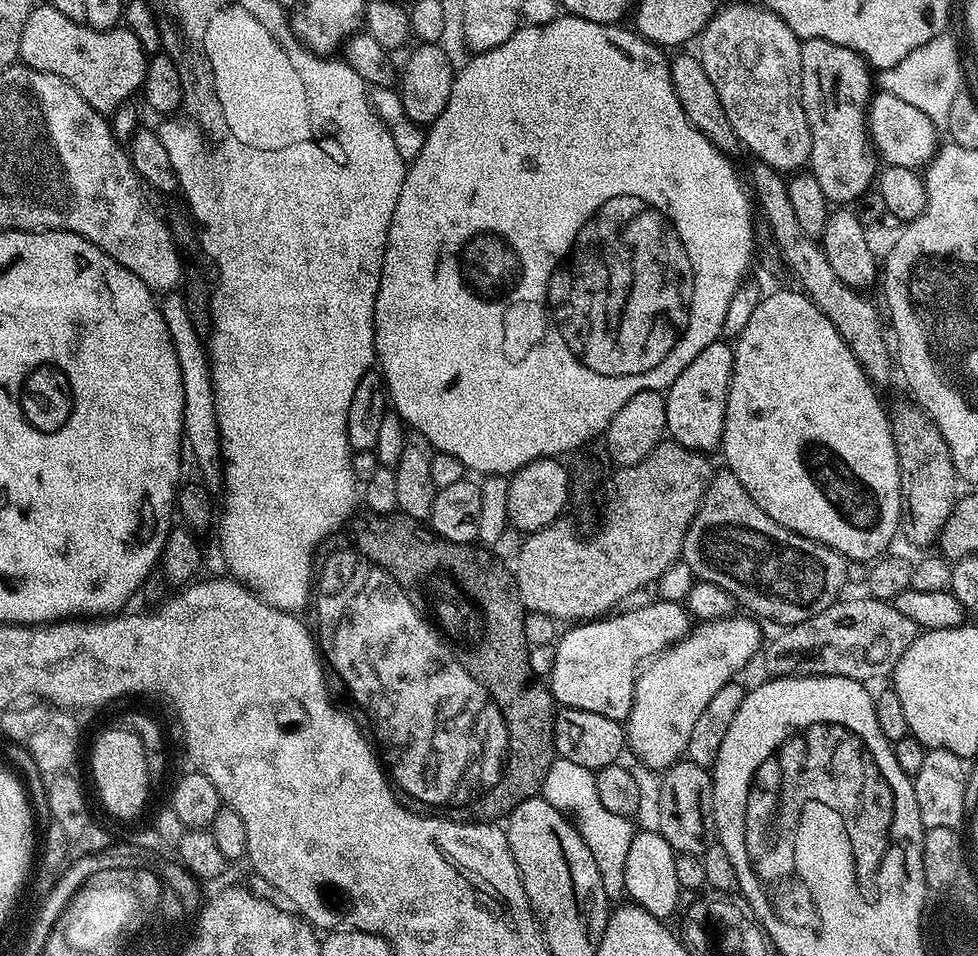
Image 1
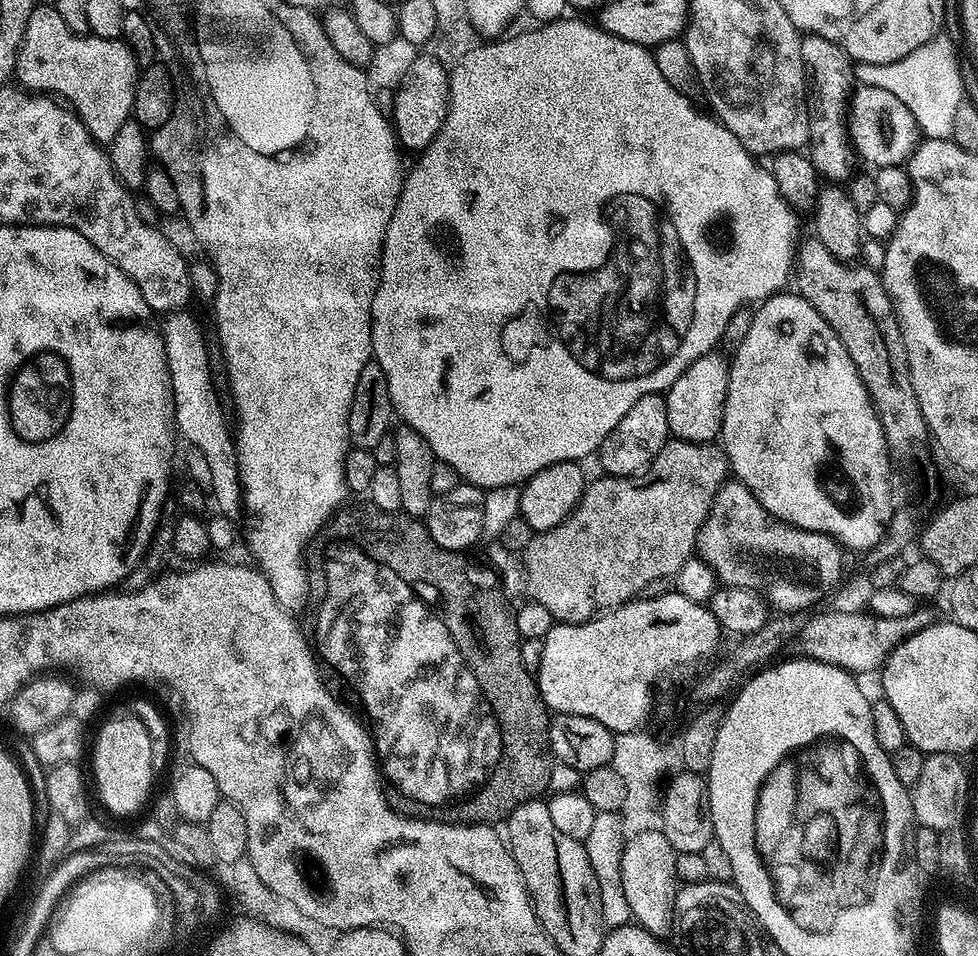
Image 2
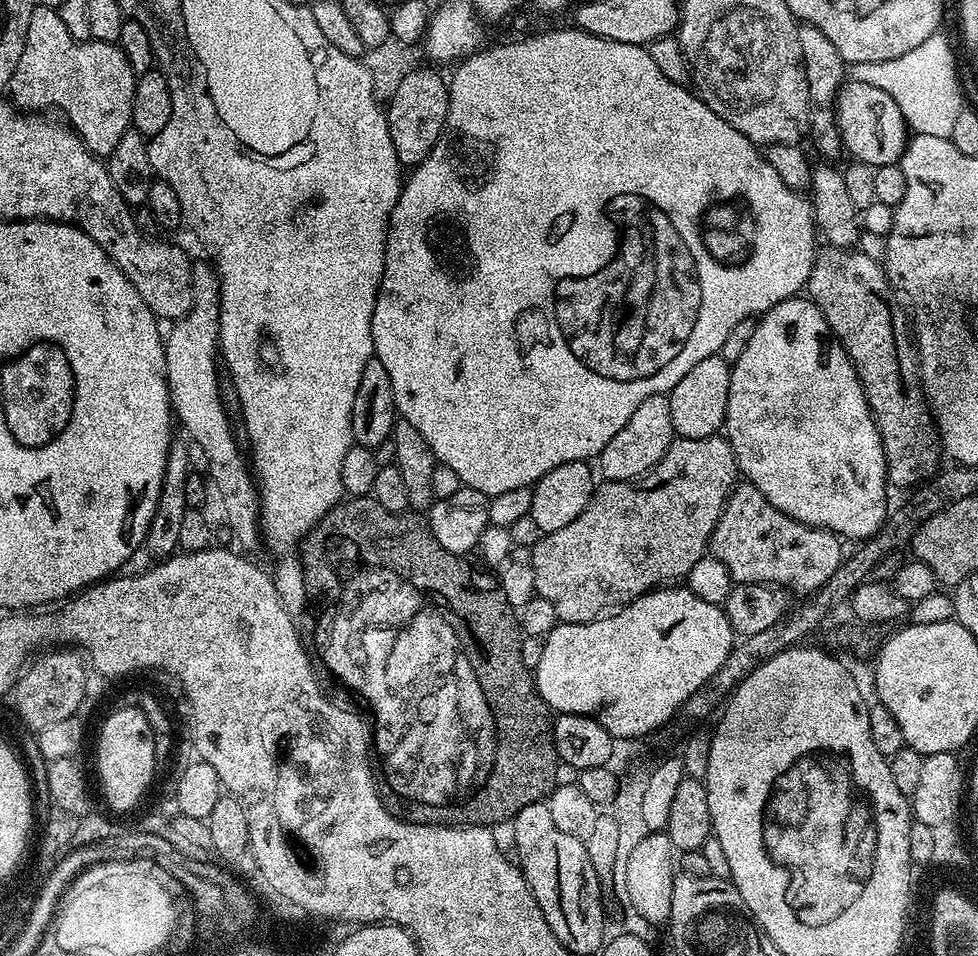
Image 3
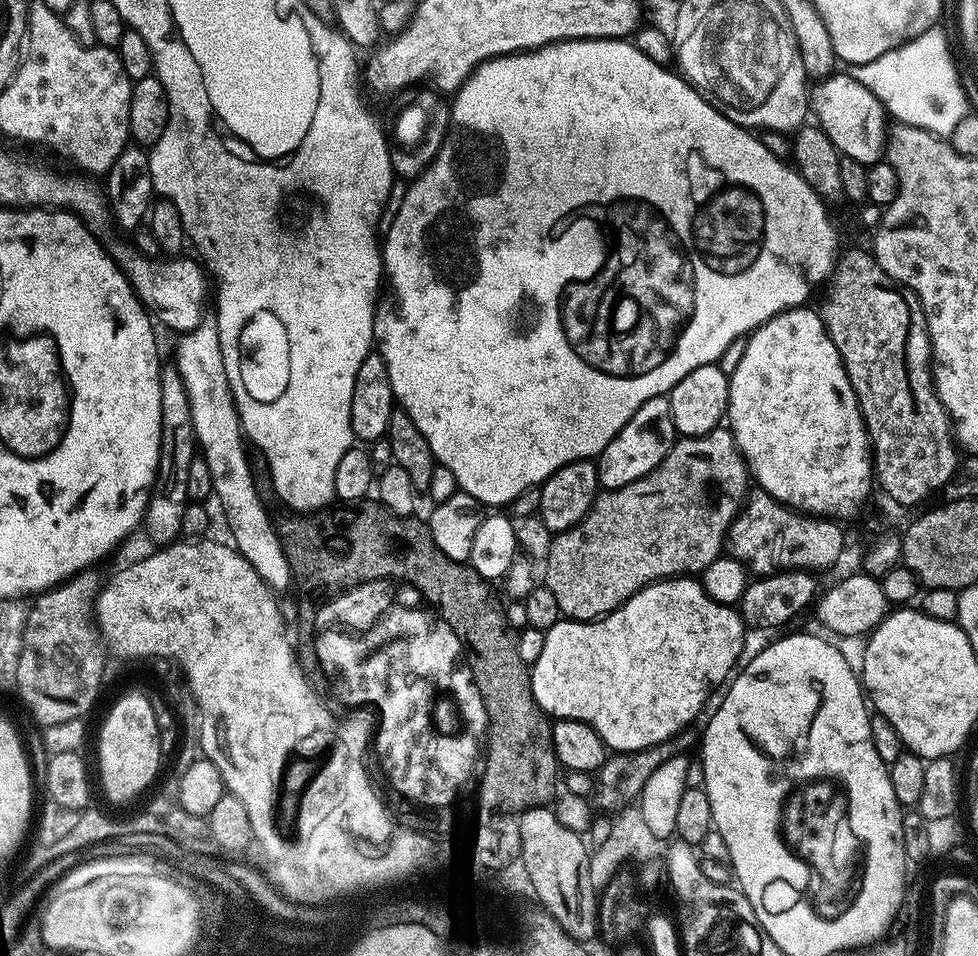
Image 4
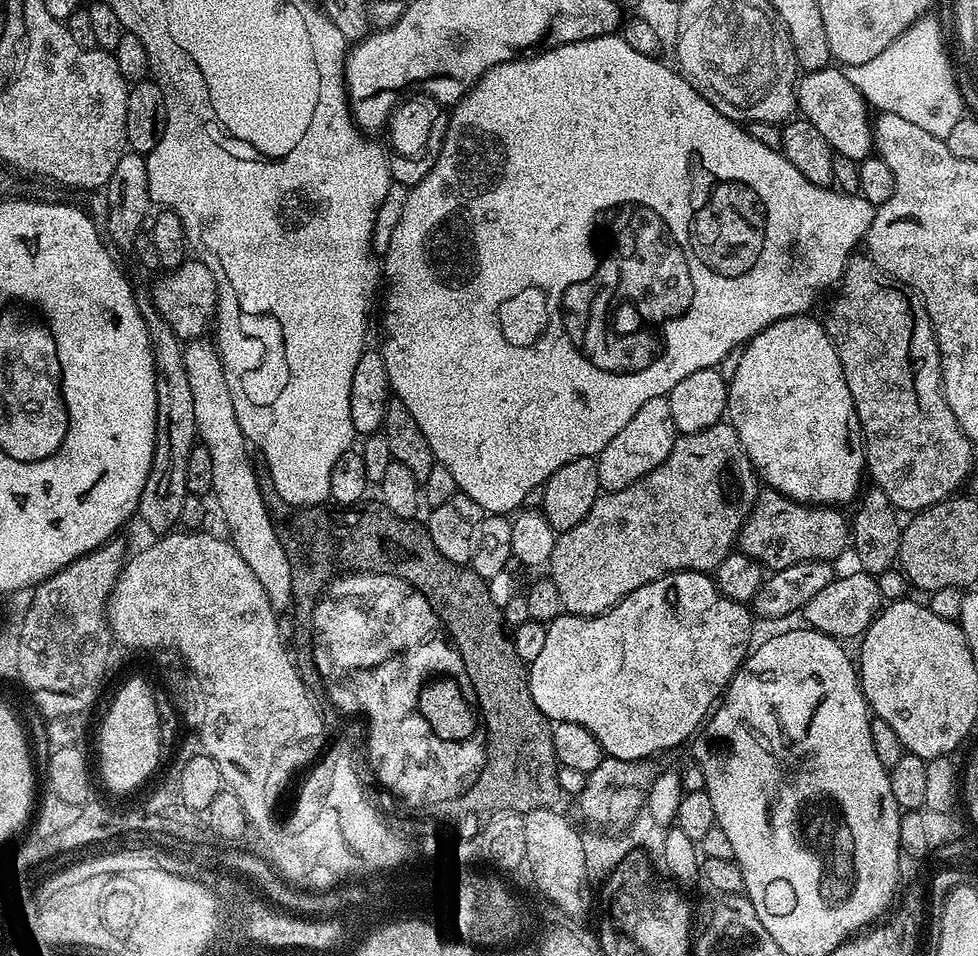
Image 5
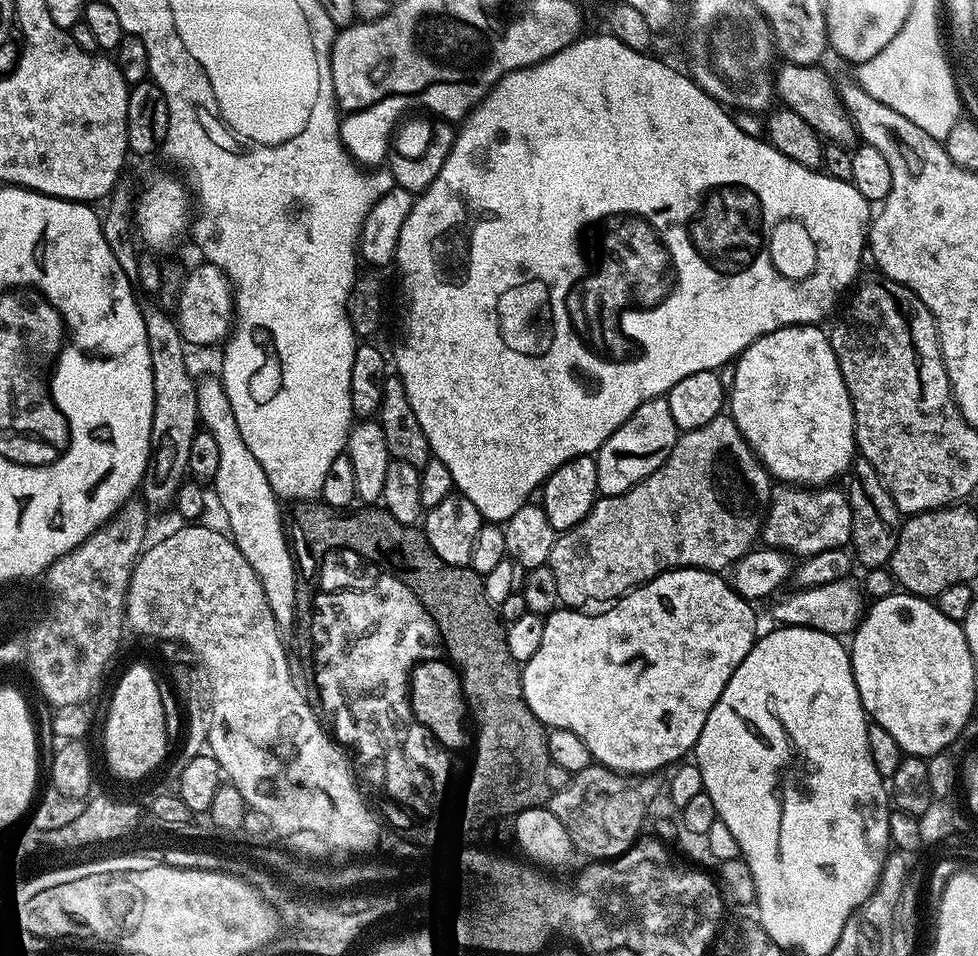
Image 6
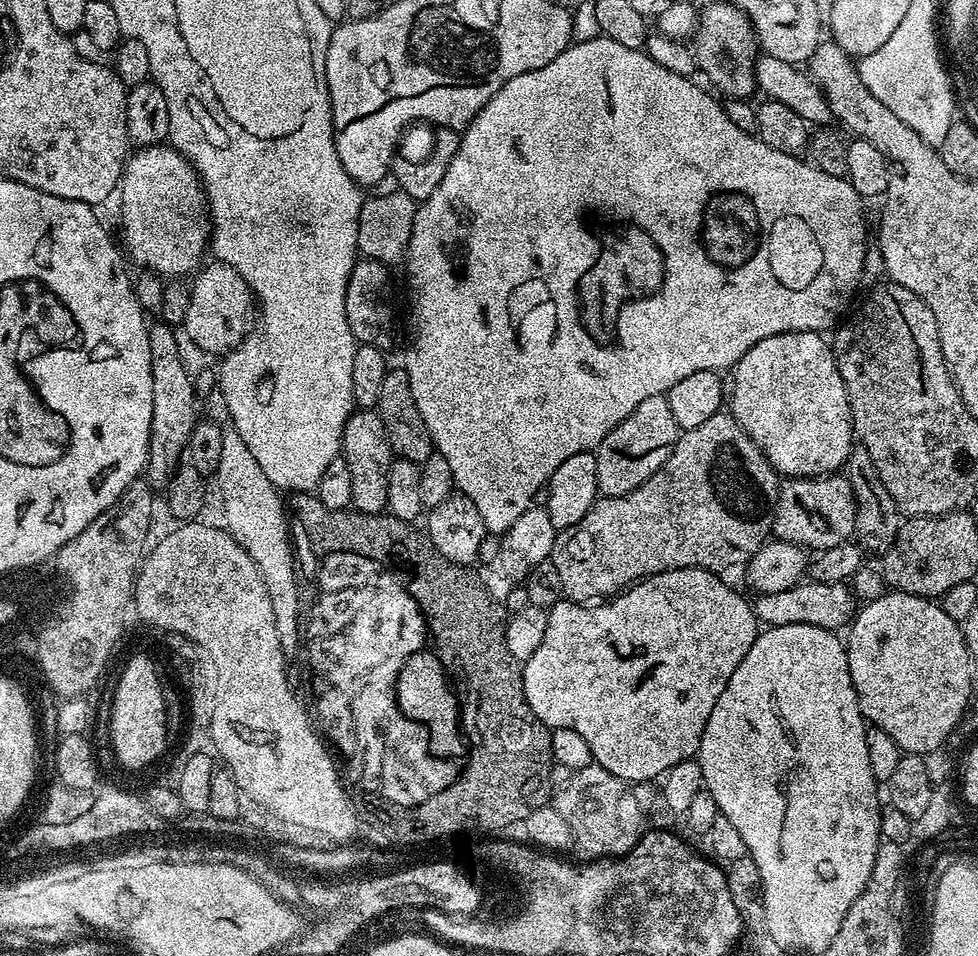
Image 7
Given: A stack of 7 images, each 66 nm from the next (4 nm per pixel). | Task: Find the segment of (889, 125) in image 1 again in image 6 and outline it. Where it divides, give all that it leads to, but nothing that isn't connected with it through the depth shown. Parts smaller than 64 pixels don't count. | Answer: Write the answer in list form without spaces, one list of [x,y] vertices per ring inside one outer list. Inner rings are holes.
[[[785,63],[779,69],[776,78],[779,99],[784,99],[783,107],[799,114],[801,118],[806,118],[806,122],[810,122],[813,130],[825,141],[841,146],[855,145],[858,140],[856,125],[852,123],[848,109],[844,107],[844,101],[840,98],[838,84],[835,84],[822,69],[820,66]]]

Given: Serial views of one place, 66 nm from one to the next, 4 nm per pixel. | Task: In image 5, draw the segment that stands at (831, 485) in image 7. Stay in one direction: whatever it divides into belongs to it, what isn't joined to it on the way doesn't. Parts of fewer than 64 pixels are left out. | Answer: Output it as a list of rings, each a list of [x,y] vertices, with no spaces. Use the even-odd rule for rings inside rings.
[[[775,490],[761,491],[756,505],[740,529],[738,537],[739,551],[749,556],[768,570],[779,570],[786,566],[794,566],[798,562],[810,562],[811,560],[835,561],[835,556],[840,556],[850,544],[850,524],[843,516],[841,509],[836,506],[813,506],[800,504],[789,496],[782,495]]]

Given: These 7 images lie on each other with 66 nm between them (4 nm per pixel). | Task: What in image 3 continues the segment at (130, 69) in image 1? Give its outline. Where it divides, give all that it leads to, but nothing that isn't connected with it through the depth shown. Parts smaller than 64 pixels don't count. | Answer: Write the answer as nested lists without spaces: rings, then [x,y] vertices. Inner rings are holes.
[[[37,8],[30,14],[30,26],[26,34],[26,42],[22,50],[22,58],[18,58],[18,66],[12,75],[10,85],[11,99],[21,110],[48,110],[57,108],[64,112],[73,132],[84,139],[84,145],[101,158],[108,158],[124,132],[132,127],[132,103],[136,89],[136,73],[130,70],[130,62],[126,62],[126,54],[119,43],[107,44],[101,40],[76,40],[70,30],[66,30],[59,11],[55,8]]]

